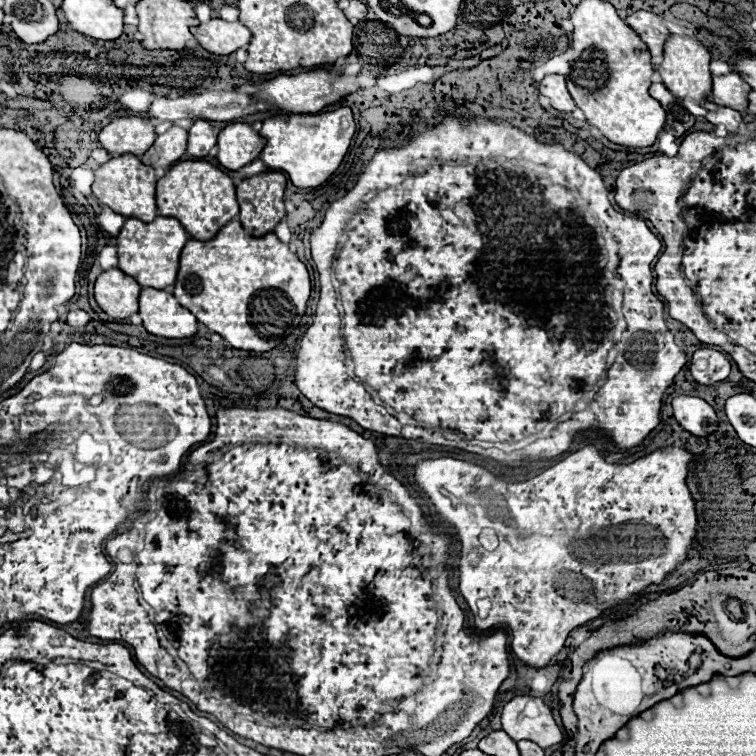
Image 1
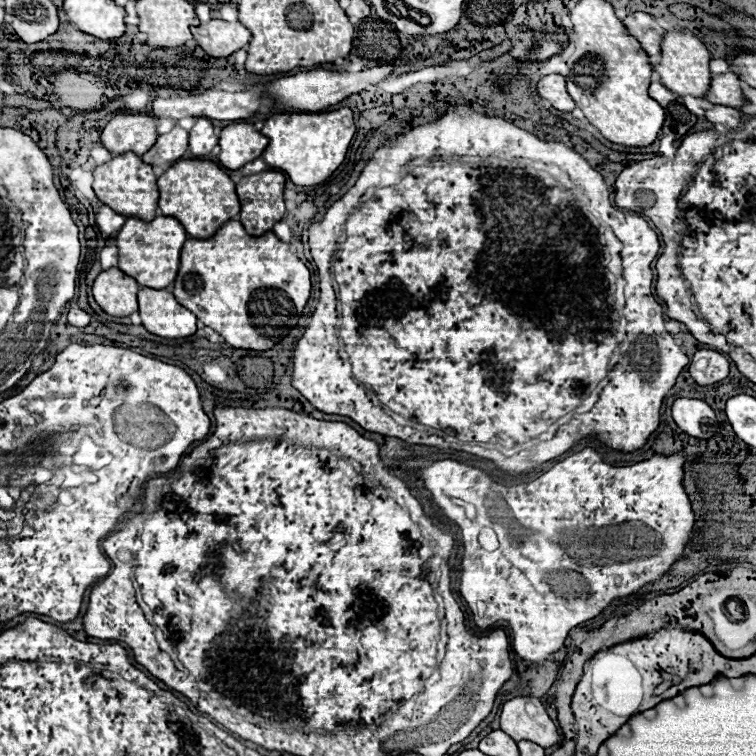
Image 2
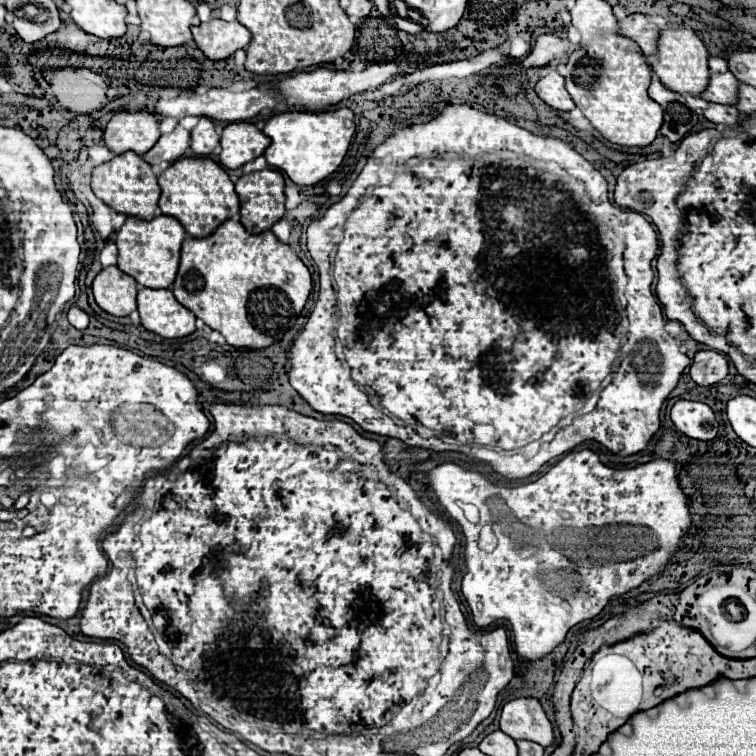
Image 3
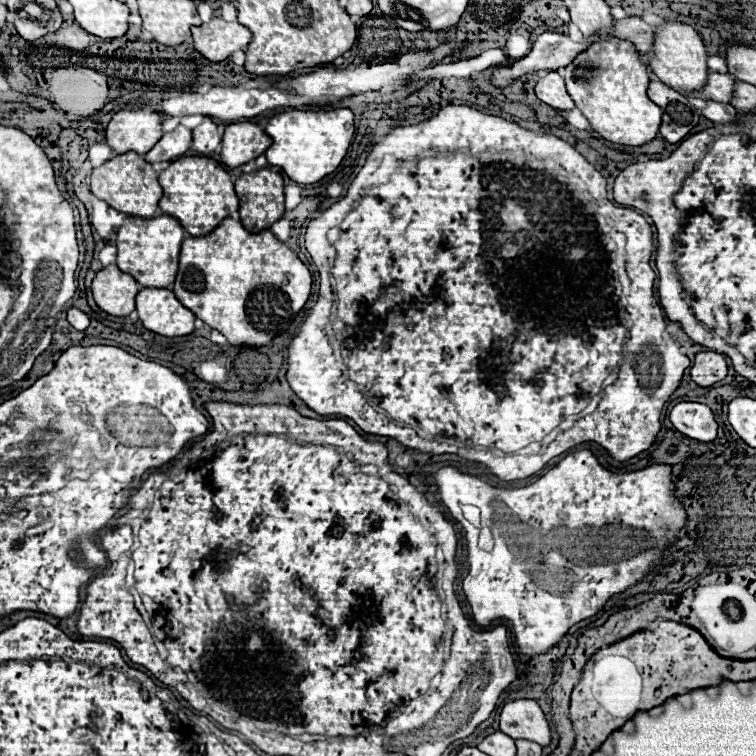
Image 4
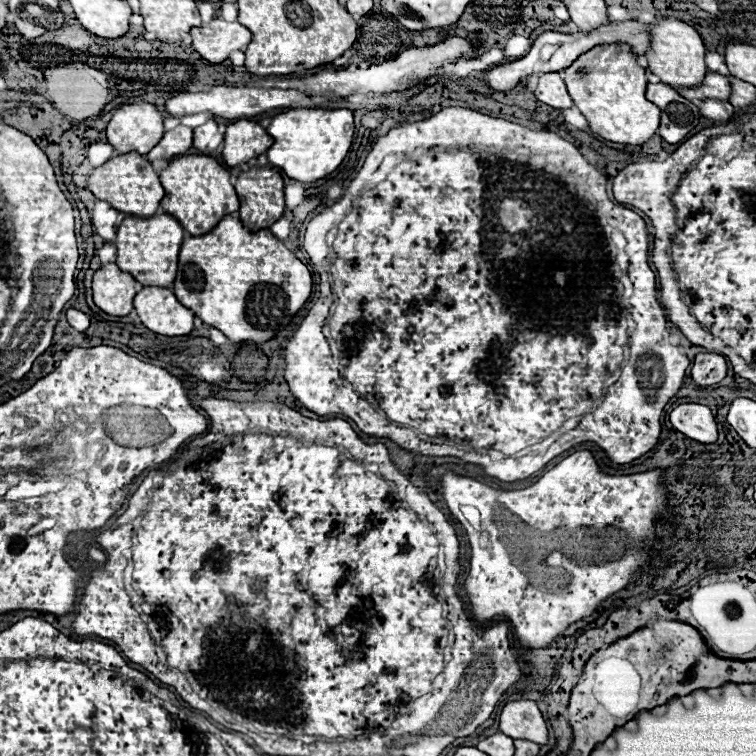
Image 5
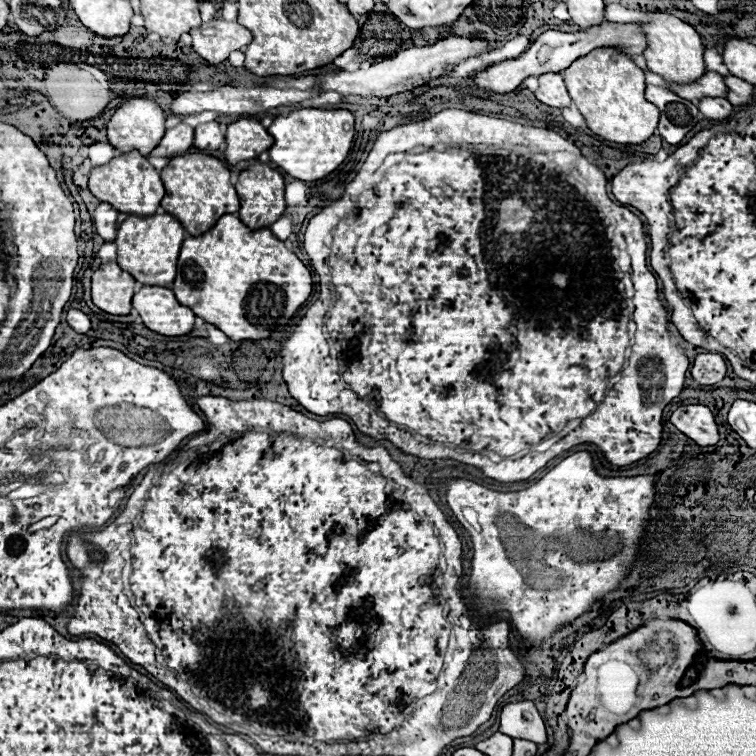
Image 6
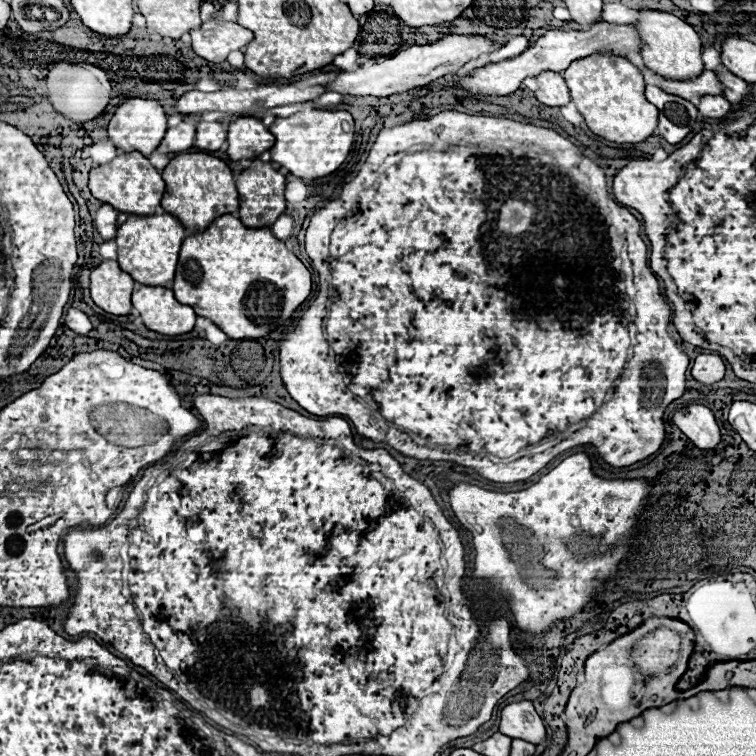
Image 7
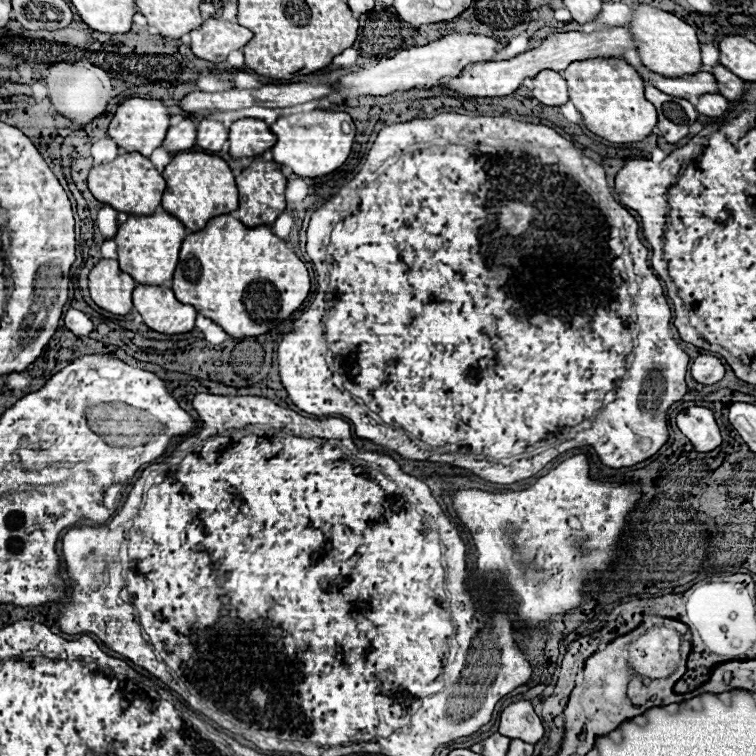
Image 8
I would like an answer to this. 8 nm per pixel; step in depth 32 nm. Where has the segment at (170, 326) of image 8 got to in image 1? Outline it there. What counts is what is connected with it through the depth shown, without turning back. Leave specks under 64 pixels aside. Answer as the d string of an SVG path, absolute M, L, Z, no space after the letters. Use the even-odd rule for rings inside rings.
M142 288L140 316L144 328L162 338L190 338L196 334L196 318L166 290Z

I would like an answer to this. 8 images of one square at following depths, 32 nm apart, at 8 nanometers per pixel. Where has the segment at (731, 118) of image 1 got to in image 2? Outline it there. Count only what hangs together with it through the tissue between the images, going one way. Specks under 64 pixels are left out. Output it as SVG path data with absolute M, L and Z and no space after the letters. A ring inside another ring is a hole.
M714 106L712 110L706 110L706 118L712 124L724 124L728 130L736 130L740 126L740 112L730 106Z

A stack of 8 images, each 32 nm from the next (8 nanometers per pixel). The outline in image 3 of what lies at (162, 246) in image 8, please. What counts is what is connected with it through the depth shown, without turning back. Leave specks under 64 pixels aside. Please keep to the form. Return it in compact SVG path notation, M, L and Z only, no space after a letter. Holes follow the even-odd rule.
M130 216L116 234L118 268L146 288L168 288L176 278L180 264L180 246L184 240L186 230L172 216L156 216L154 220L140 220Z

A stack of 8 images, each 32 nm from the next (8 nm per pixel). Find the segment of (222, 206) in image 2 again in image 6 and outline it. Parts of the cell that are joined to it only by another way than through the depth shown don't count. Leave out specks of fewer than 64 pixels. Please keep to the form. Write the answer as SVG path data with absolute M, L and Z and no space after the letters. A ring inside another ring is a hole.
M182 154L182 156L176 156L160 172L160 178L162 178L164 188L166 188L166 196L162 198L162 208L168 214L172 214L192 236L200 236L202 232L208 232L212 228L212 224L218 222L218 218L222 218L224 214L234 214L240 208L236 190L234 190L234 186L230 182L230 170L218 158L212 158L212 156L206 156L206 154Z

